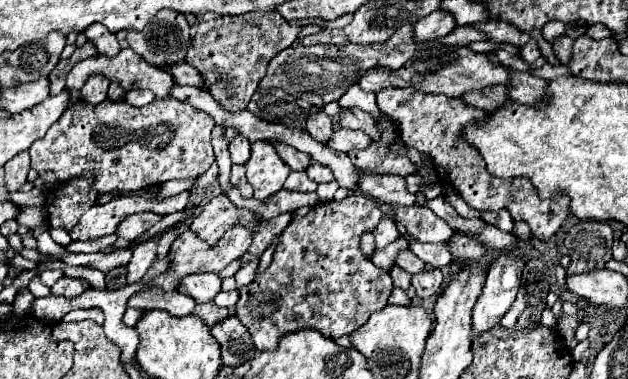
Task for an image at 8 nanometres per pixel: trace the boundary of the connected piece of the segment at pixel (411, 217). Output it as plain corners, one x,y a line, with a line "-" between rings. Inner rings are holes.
394,206
394,220
402,222
406,230
420,242
446,242
454,230
424,206

